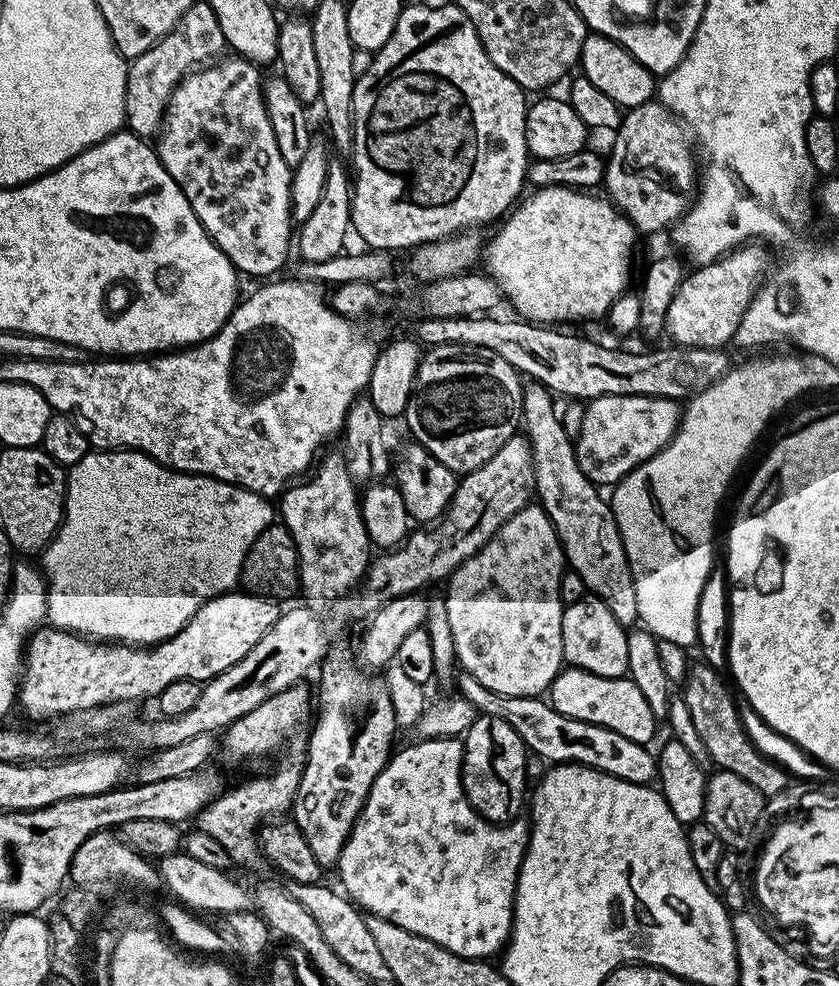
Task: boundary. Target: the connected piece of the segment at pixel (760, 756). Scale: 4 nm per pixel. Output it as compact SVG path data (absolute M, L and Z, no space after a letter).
M693 663L687 670L687 677L682 684L682 699L690 710L690 718L694 718L694 727L706 745L706 754L710 754L712 764L717 769L738 774L738 778L750 782L750 786L754 786L754 790L758 790L766 798L778 794L790 783L789 773L777 761L765 756L748 736L740 721L737 701L732 701L732 696L720 677L723 675L711 664L699 663Z

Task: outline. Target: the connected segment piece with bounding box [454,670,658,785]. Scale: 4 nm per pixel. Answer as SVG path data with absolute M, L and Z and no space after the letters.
M463 670L455 673L455 686L455 691L464 696L466 702L474 702L477 713L497 716L502 718L502 722L510 722L533 757L541 756L552 764L584 764L587 768L622 778L631 784L651 785L657 779L657 753L647 744L639 744L618 734L618 730L564 716L540 696L500 696L494 690L486 690L478 678Z

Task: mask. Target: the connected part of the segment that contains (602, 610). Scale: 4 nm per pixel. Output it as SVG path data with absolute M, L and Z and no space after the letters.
M585 598L565 607L562 614L562 650L565 665L581 668L602 678L627 677L627 641L628 632L625 625L620 624L614 614L610 614L606 602Z

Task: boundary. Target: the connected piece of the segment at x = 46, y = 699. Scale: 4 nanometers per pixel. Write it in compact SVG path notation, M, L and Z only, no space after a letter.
M243 590L224 592L220 596L210 598L197 612L170 638L161 644L151 646L133 646L123 642L101 642L95 638L82 636L62 628L41 626L32 633L26 651L22 657L22 675L18 681L18 704L24 707L28 716L59 716L64 718L69 713L87 710L101 704L135 702L155 698L160 695L170 682L179 680L198 680L207 682L212 680L222 670L230 670L234 662L242 662L258 642L262 642L262 634L278 622L281 605L264 596L254 596Z

